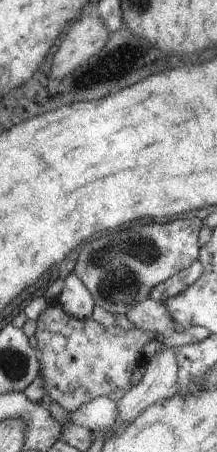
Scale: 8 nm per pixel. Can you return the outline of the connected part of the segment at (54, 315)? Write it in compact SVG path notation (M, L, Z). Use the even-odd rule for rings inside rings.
M51 301L36 319L35 349L43 387L52 401L73 411L99 396L116 402L131 389L131 375L142 357L143 346L159 338L149 330L104 326L92 318L77 319Z

